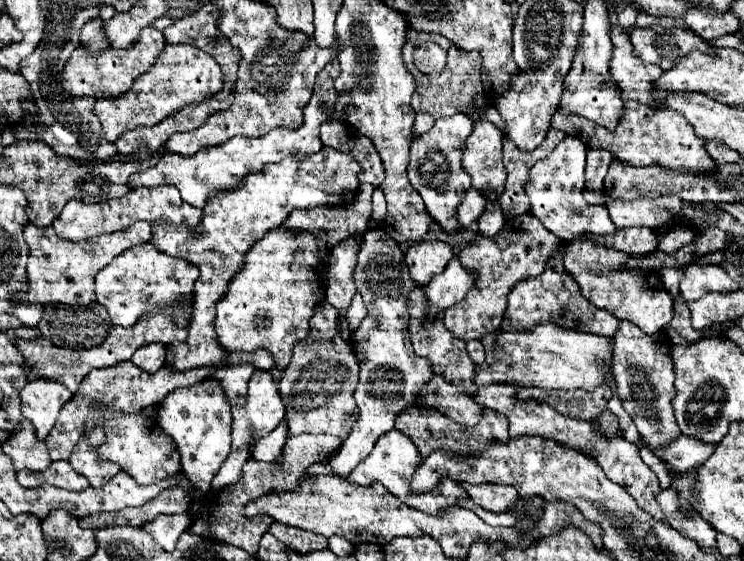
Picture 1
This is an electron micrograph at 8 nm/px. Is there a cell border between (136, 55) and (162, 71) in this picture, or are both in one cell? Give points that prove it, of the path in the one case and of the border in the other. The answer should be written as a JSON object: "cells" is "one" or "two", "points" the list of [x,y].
{"cells":"two","points":[[125,95],[132,88],[134,81],[140,75],[147,73],[149,68],[157,63],[159,56],[163,53],[163,48],[167,44]]}

